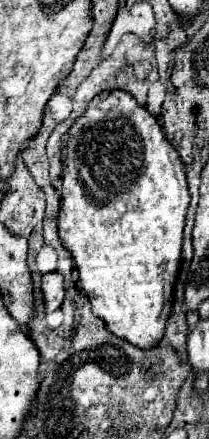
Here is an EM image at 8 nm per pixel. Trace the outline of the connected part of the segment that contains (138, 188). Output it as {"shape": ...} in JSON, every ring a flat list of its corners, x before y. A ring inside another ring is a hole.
{"shape":[[113,90,113,92,105,92,105,94,101,92,99,96,95,96,91,100,87,112,63,136,63,176,61,176,61,180,63,180,63,200,61,200,59,216,57,216,59,238,75,260,75,268,79,272,81,286,83,286,89,302,91,302,93,314,105,320,107,330,111,334,127,340,129,344,135,344,137,348,151,348,151,346,159,344,159,340,163,338,163,332,165,332,165,322,159,322,159,320,161,320,163,308,167,304,171,304,173,282,175,282,175,274,177,274,179,264,181,264,185,214,187,214,187,208,189,208,189,190,187,190,185,168,183,168,183,162,179,160,177,150,167,142,159,122,147,112,147,108,139,106,133,96,129,96,123,90]]}

